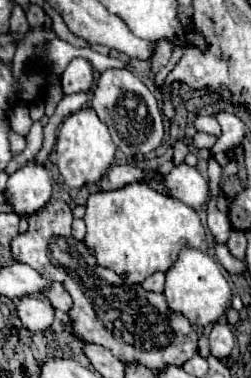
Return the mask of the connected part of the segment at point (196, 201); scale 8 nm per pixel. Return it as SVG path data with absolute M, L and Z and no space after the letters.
M186 163L174 167L168 175L162 177L162 181L178 201L194 209L202 207L208 199L208 181L198 173L198 169L188 167Z

